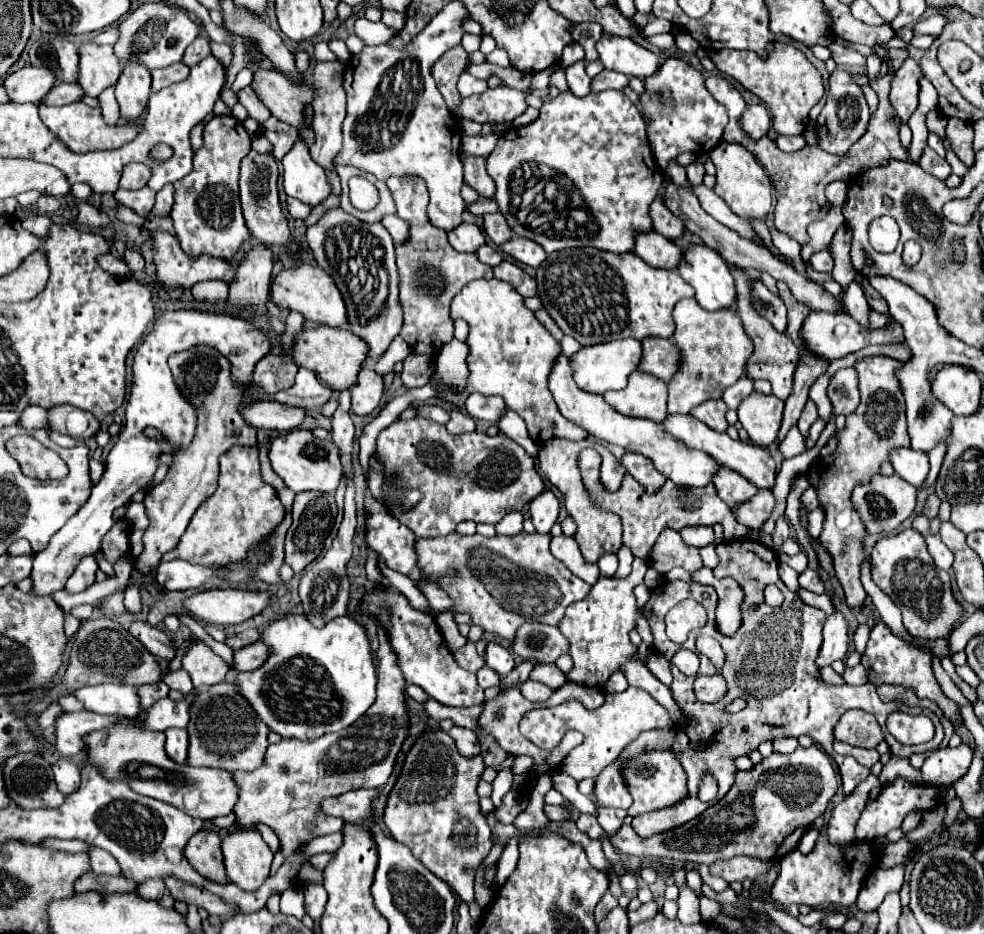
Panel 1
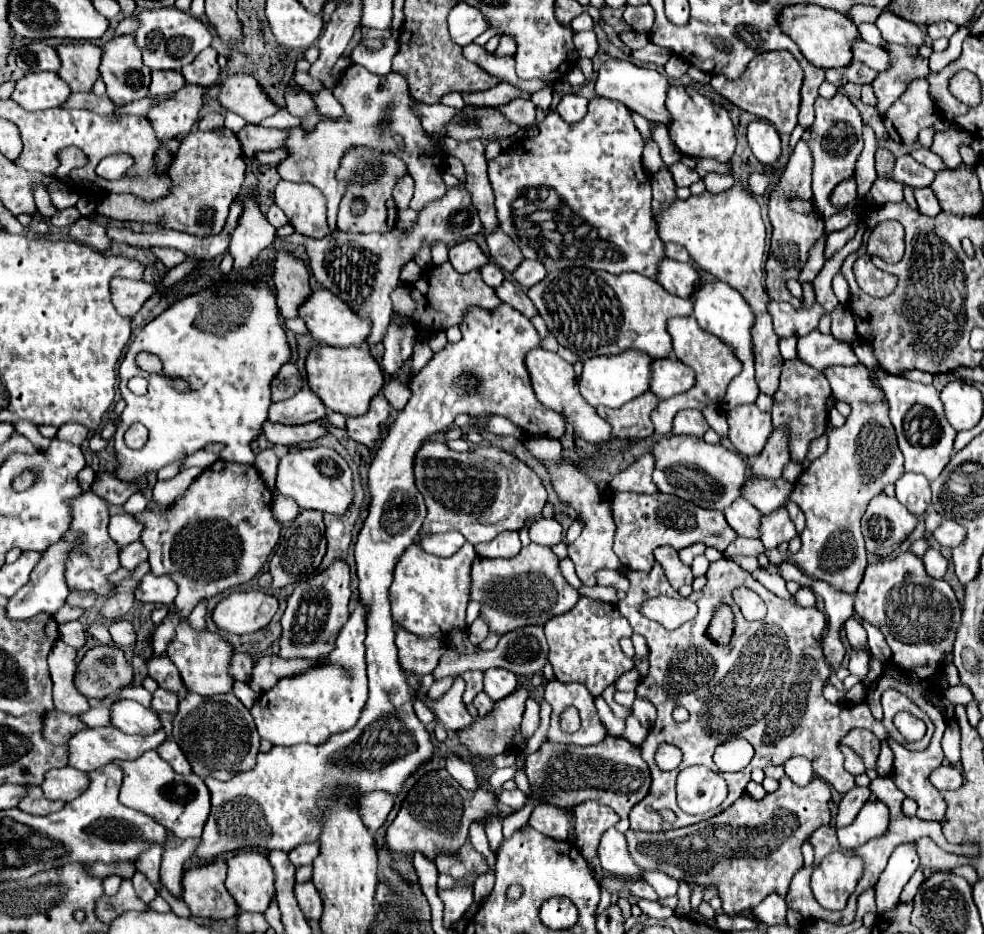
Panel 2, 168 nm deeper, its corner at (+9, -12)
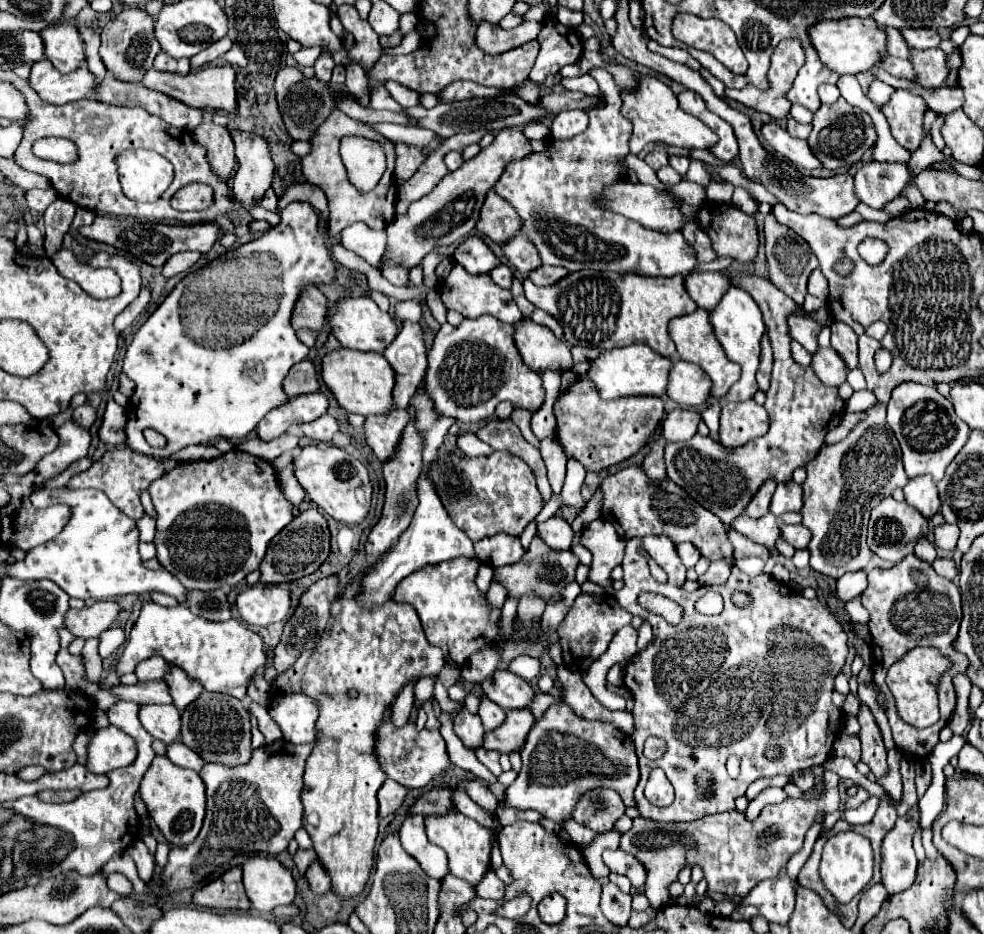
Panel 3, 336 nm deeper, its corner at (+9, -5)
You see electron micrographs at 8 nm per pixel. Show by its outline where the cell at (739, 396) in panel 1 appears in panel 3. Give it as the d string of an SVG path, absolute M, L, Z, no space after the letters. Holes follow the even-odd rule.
M731 283L729 289L725 291L725 295L721 297L721 301L717 303L717 307L709 313L709 321L715 329L715 335L717 335L719 343L723 345L727 357L731 361L739 363L741 369L743 369L739 381L727 391L725 399L727 401L749 401L749 399L753 399L753 395L757 393L755 371L757 371L757 365L759 365L759 345L761 345L761 337L765 333L765 323L763 323L761 309L759 309L757 301L745 289Z

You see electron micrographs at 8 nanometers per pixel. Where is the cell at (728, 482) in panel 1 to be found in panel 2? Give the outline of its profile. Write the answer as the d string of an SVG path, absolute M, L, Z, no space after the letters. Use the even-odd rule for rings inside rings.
M743 496L737 498L725 510L725 518L727 518L729 526L737 532L737 536L759 538L759 518L761 518L761 512L757 508L753 508Z

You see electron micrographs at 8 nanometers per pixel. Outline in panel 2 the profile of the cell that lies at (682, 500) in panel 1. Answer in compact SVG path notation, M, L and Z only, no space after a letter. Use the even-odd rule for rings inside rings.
M617 492L615 498L611 500L611 508L617 526L613 550L623 562L623 566L629 570L651 570L653 550L659 546L671 546L675 550L681 550L689 544L701 542L723 552L735 540L735 532L727 524L723 512L703 510L673 494Z

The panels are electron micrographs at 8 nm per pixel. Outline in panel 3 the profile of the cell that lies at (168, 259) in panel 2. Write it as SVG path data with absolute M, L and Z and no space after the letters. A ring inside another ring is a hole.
M185 251L185 253L175 253L167 259L167 263L163 265L163 275L165 277L173 277L177 273L183 273L187 271L197 259L201 257L201 253L195 253L195 251Z

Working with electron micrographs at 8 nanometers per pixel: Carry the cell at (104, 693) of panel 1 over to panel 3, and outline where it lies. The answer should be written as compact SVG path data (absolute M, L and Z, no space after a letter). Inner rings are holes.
M141 705L137 713L141 725L147 729L147 733L155 739L161 739L165 745L179 741L179 729L181 729L181 713L175 705Z

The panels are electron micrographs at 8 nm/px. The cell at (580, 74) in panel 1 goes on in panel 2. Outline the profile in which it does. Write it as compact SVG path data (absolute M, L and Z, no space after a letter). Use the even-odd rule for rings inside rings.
M575 94L563 96L557 106L557 112L567 124L577 124L587 114L587 100L583 96L575 96Z

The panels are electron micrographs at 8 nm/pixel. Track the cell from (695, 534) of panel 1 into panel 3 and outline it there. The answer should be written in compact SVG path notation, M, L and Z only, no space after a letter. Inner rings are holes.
M681 543L681 545L677 545L677 553L679 553L679 557L681 557L681 561L683 561L683 565L685 565L687 569L695 567L695 563L697 563L699 557L701 557L699 549L697 549L693 543Z

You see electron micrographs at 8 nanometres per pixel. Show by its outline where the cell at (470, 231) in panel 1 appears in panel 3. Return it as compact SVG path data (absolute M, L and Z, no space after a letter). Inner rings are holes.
M467 237L453 253L453 259L465 267L469 273L489 273L499 259L491 253L491 249L483 243L481 237Z

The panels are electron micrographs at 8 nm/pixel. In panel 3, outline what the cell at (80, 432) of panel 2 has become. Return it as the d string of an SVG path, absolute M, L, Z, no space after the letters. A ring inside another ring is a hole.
M87 403L81 405L81 407L77 407L77 409L73 409L73 421L77 425L89 429L93 425L93 421L95 421L95 409L91 405L87 405Z

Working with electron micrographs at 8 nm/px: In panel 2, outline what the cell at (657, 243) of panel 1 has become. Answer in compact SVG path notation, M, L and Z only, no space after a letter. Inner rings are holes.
M665 258L659 264L657 282L675 296L691 298L691 284L699 284L699 272L693 264L683 264L683 262Z

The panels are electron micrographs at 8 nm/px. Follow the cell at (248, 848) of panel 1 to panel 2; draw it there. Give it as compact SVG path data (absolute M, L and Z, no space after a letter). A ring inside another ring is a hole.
M245 850L227 860L227 890L247 912L265 912L275 898L275 872L265 854Z

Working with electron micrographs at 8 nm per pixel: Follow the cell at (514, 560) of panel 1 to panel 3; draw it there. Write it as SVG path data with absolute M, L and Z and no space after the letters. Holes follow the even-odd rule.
M535 539L535 541L533 541L535 547L525 551L521 561L517 561L513 565L493 567L493 581L501 583L507 589L507 593L509 593L507 597L521 599L525 593L533 591L533 593L541 595L545 603L557 603L557 601L561 601L561 591L575 579L575 569L579 565L579 561L571 551L555 551L549 547L541 547L541 545L545 545L543 541L539 541L539 539Z

